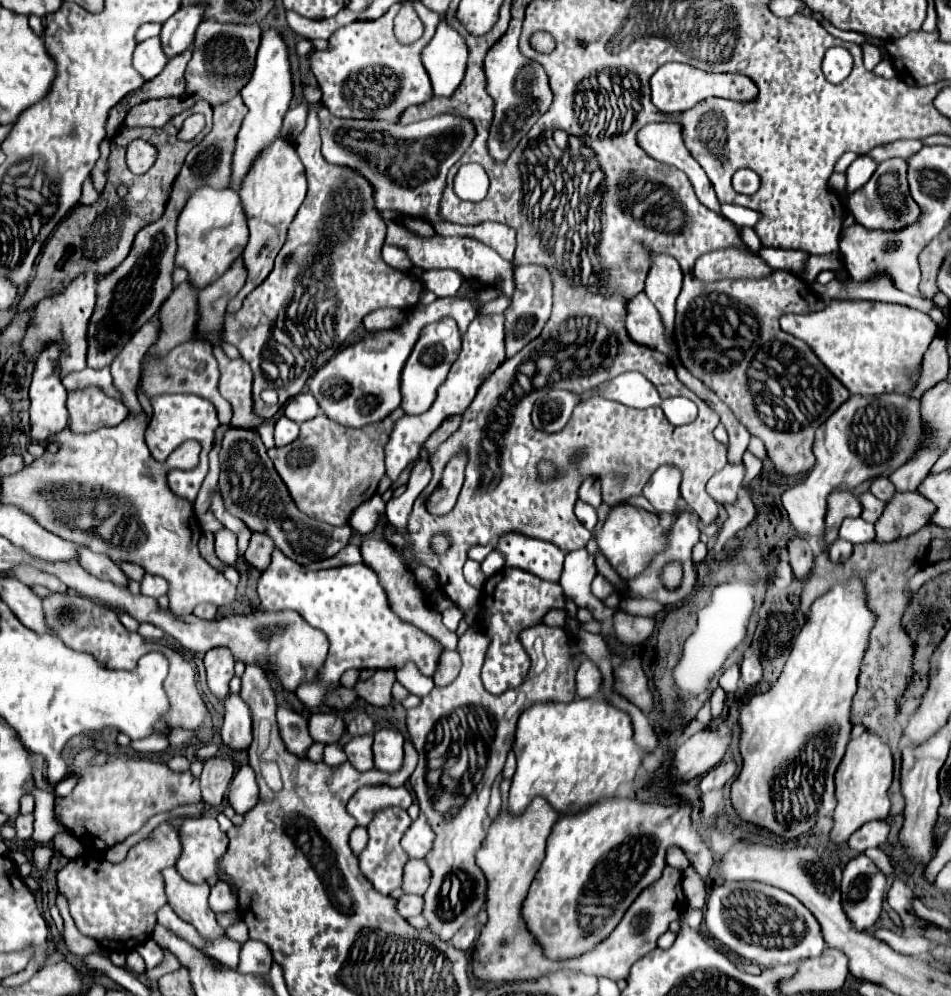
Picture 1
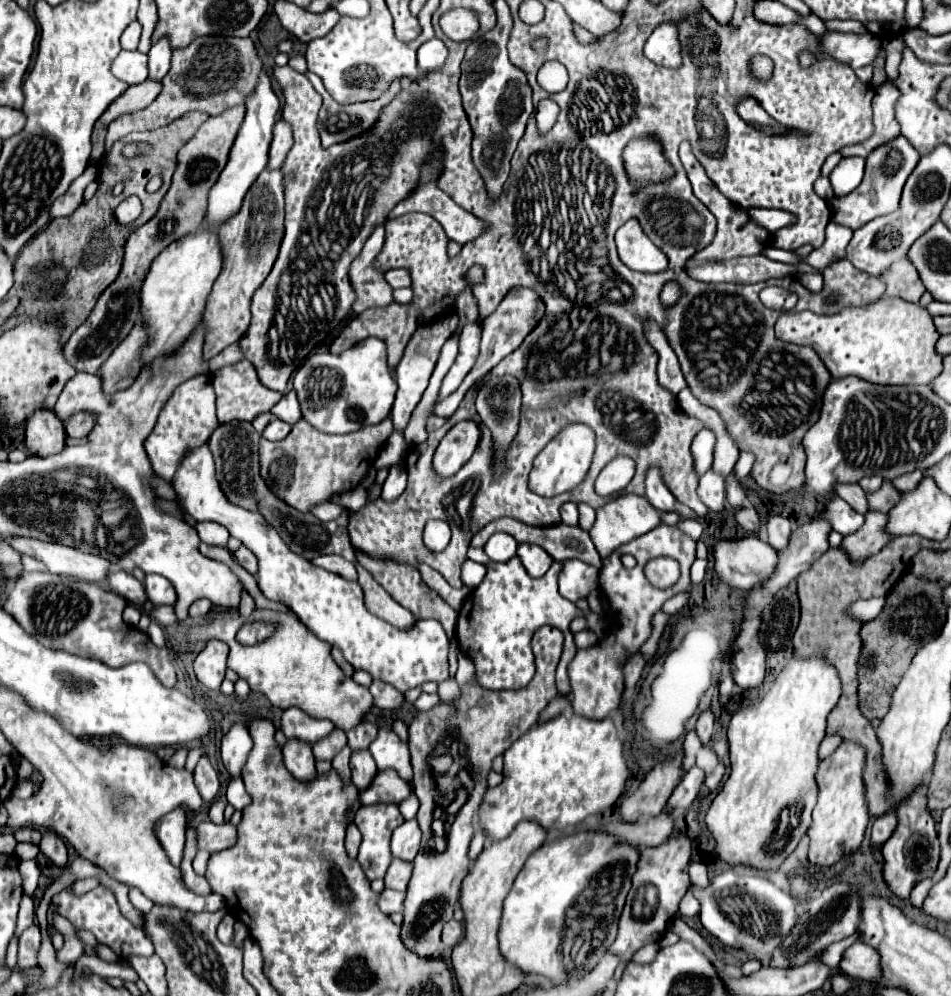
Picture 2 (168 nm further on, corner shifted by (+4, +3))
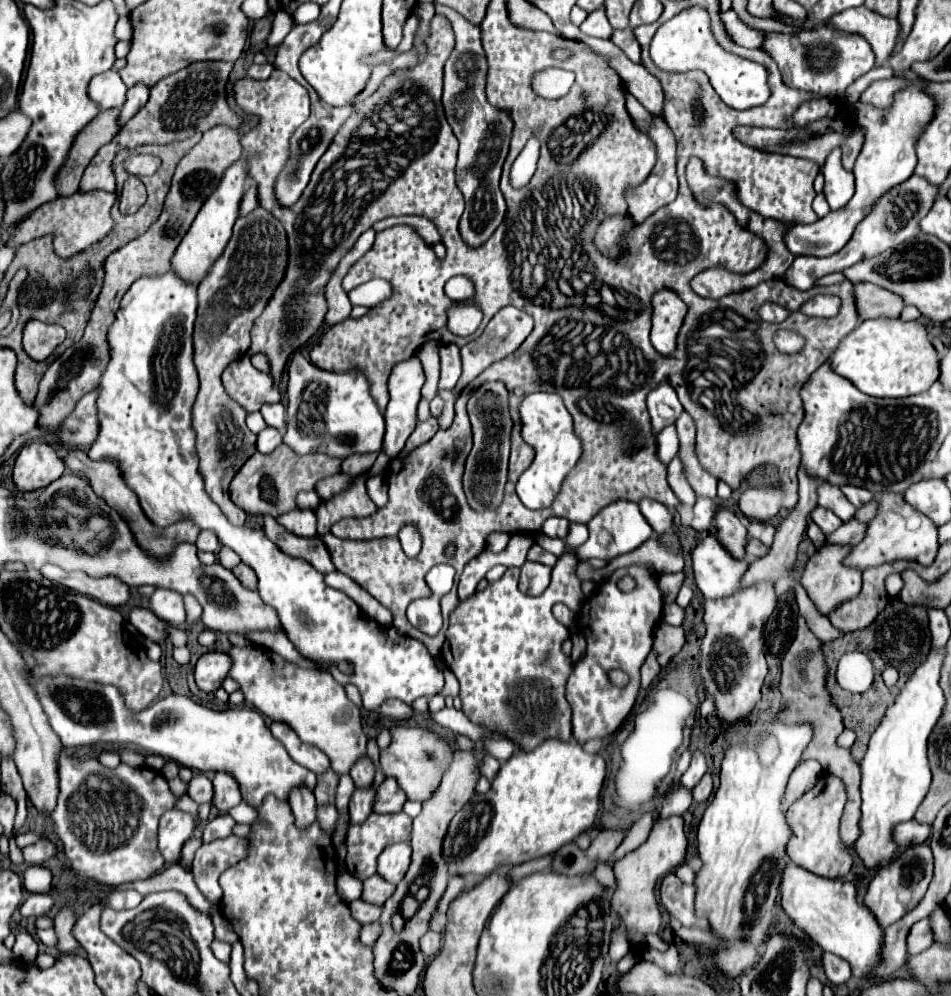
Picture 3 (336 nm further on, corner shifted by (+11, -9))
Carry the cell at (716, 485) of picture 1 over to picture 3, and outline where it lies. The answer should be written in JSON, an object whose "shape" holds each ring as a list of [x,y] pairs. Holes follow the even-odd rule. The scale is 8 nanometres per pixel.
{"shape":[[[696,498],[694,504],[694,518],[692,518],[692,528],[702,532],[712,526],[714,520],[714,502],[710,498]]]}

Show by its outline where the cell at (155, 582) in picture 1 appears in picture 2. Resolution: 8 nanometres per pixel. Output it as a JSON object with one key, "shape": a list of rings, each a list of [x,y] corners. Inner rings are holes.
{"shape":[[[147,574],[145,588],[147,588],[147,596],[153,604],[157,604],[157,606],[161,606],[161,604],[175,606],[175,600],[177,600],[175,588],[167,578],[163,578],[159,574]]]}

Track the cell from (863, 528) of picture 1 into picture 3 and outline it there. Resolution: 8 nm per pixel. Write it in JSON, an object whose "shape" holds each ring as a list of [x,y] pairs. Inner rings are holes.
{"shape":[[[820,506],[812,512],[812,520],[818,524],[818,528],[820,528],[826,536],[832,534],[836,528],[842,526],[842,520],[840,520],[834,512],[830,512],[830,510],[826,510],[826,508],[820,508]]]}

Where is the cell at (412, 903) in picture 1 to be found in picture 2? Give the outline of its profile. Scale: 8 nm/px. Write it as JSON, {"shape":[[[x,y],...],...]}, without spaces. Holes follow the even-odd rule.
{"shape":[[[385,888],[379,894],[379,910],[383,910],[385,914],[401,912],[403,910],[403,900],[405,900],[405,892],[397,892],[397,890]]]}

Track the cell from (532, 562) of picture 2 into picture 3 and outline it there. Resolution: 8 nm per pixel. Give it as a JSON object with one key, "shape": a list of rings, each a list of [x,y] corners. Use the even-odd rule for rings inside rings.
{"shape":[[[528,564],[528,566],[532,566],[532,570],[528,572],[528,568],[524,566],[520,574],[520,590],[530,596],[540,596],[550,584],[552,568],[546,568],[544,564]]]}

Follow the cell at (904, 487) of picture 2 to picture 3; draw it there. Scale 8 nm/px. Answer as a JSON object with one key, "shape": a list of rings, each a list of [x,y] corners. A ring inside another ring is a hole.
{"shape":[[[874,496],[868,504],[864,504],[864,508],[858,508],[854,516],[856,516],[858,520],[872,520],[872,518],[876,516],[876,512],[878,512],[878,506],[880,506],[880,504],[878,504],[878,500],[876,500],[876,496]]]}

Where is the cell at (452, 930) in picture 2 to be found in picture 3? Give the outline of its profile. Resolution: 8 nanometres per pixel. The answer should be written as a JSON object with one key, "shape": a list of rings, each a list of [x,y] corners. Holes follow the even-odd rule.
{"shape":[[[428,932],[428,934],[424,934],[422,940],[420,940],[420,948],[422,948],[424,956],[426,956],[428,960],[432,960],[432,958],[440,952],[440,948],[442,948],[442,934],[438,934],[438,932]]]}

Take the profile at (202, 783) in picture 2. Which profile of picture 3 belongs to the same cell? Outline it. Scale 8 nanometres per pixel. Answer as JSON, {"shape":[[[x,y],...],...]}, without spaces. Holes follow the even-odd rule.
{"shape":[[[194,774],[194,778],[188,782],[188,796],[196,802],[196,804],[206,804],[212,802],[214,790],[212,790],[212,780],[206,774]]]}

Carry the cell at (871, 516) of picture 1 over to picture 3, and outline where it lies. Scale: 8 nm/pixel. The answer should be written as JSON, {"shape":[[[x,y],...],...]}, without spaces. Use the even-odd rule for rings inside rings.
{"shape":[[[832,484],[818,486],[818,506],[832,510],[842,522],[848,522],[856,512],[856,508],[852,508],[852,504],[844,500],[844,494],[840,492],[840,488],[832,488]]]}

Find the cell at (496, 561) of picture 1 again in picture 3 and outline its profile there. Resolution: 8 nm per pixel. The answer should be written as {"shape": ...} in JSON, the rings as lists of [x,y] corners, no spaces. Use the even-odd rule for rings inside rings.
{"shape":[[[494,532],[494,534],[490,534],[490,536],[488,536],[486,550],[494,552],[494,554],[500,554],[500,552],[506,548],[508,540],[510,540],[510,534],[504,534],[504,532]]]}

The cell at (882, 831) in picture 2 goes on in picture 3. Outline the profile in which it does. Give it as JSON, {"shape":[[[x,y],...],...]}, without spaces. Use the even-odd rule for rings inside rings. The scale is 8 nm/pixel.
{"shape":[[[916,820],[902,822],[892,830],[892,842],[896,842],[898,848],[906,848],[910,844],[922,844],[928,836],[930,836],[930,826],[920,824]]]}

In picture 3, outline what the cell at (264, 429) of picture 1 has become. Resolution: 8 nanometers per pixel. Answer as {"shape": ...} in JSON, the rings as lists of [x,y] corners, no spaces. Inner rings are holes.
{"shape":[[[258,412],[248,414],[248,418],[246,418],[246,426],[248,426],[248,430],[254,432],[254,434],[258,434],[258,432],[262,432],[262,430],[266,428],[266,424],[264,424],[264,420],[262,420],[262,416],[260,416]]]}

